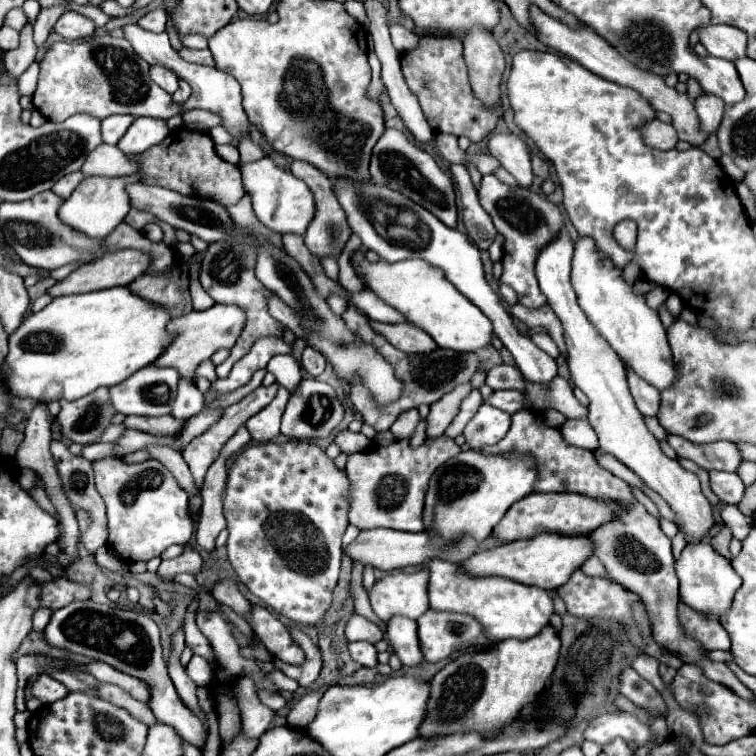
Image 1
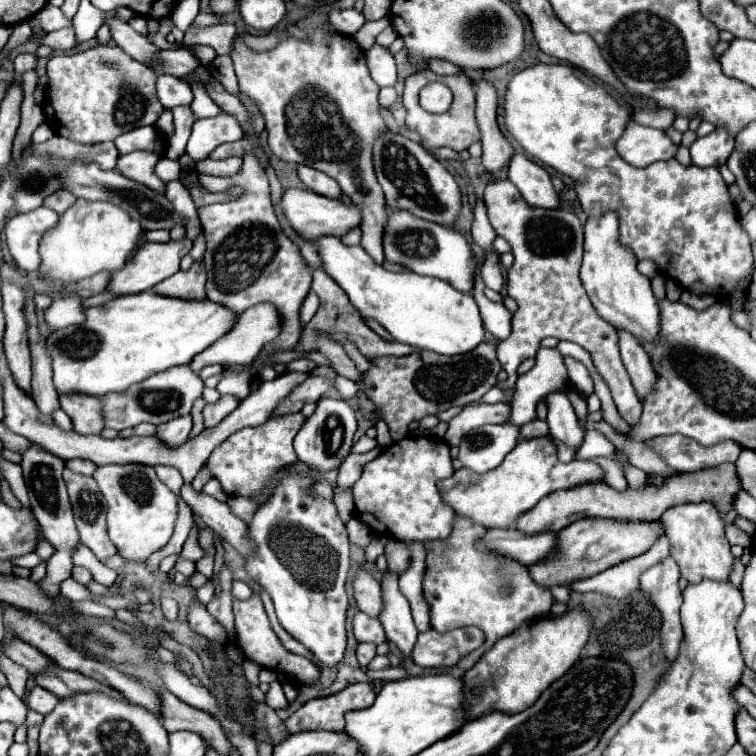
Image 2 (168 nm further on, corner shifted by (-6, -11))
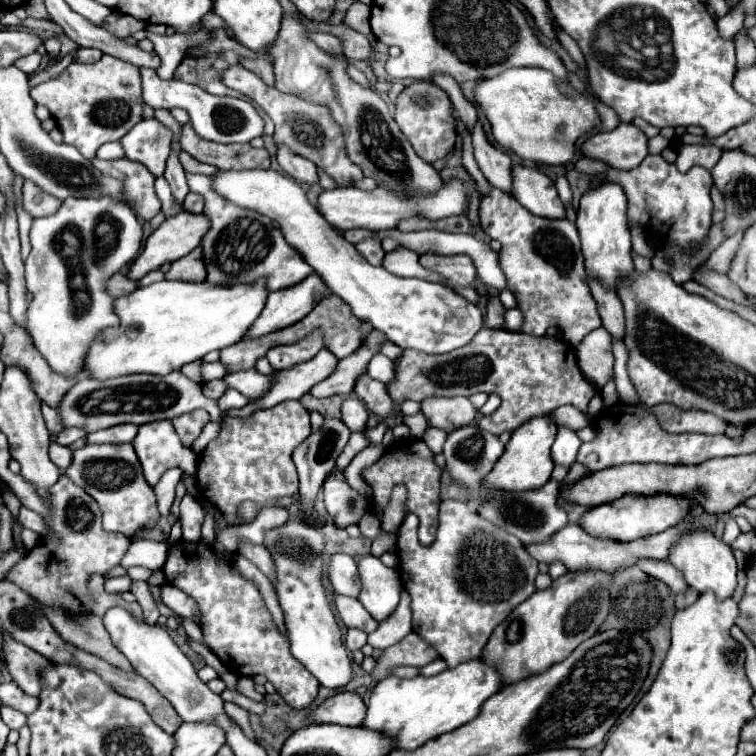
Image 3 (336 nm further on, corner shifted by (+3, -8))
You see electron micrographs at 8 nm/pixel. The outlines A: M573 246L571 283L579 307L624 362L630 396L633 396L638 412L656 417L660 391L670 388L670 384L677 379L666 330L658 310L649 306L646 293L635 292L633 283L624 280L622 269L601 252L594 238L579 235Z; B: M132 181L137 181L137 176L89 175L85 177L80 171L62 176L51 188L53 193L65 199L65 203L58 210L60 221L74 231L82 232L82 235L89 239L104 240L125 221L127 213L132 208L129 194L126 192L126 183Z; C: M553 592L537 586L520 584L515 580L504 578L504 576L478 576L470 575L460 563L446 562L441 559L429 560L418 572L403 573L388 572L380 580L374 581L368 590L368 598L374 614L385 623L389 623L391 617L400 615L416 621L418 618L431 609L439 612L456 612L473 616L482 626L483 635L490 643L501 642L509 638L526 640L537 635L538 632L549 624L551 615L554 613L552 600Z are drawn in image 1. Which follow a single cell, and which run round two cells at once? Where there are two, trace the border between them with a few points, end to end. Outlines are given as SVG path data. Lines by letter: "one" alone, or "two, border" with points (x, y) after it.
A: two, border (624, 365), (627, 364), (641, 377), (660, 390)
B: two, border (85, 177), (74, 188), (66, 199)
C: two, border (426, 564), (429, 573), (426, 589), (430, 608)

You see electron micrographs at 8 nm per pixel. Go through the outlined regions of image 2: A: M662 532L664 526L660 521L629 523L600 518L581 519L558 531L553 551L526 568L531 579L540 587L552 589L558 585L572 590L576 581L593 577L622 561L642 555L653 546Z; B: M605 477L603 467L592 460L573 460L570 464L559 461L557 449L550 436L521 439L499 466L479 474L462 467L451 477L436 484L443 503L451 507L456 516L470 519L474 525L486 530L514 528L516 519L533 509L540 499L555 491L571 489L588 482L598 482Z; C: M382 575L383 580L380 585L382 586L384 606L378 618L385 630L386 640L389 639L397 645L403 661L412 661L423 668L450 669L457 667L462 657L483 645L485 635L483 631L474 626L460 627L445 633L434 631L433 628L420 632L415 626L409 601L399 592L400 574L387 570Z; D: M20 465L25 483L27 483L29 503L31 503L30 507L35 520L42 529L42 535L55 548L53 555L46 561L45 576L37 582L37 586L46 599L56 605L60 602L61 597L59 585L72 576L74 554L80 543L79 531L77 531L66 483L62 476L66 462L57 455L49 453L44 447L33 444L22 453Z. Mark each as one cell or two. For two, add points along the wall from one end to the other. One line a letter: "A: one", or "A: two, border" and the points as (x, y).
A: one
B: one
C: two, border (420, 632), (417, 635), (411, 652), (411, 660)
D: one

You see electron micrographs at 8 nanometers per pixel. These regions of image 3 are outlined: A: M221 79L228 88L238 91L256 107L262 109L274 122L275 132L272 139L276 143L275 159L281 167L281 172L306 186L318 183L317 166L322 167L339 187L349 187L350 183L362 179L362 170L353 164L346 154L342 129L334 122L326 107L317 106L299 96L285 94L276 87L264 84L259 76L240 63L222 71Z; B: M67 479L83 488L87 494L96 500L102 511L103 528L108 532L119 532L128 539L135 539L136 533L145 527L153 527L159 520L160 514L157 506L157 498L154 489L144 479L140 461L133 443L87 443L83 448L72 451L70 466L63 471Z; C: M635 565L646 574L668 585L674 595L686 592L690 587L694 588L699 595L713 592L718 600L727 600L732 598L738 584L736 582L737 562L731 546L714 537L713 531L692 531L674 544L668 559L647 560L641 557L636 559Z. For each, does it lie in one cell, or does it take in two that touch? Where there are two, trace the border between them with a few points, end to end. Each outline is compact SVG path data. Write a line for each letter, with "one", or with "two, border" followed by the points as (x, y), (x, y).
A: two, border (276, 145), (284, 143), (293, 151), (309, 159), (316, 166)
B: one
C: two, border (668, 559), (682, 573), (683, 579), (689, 586)

